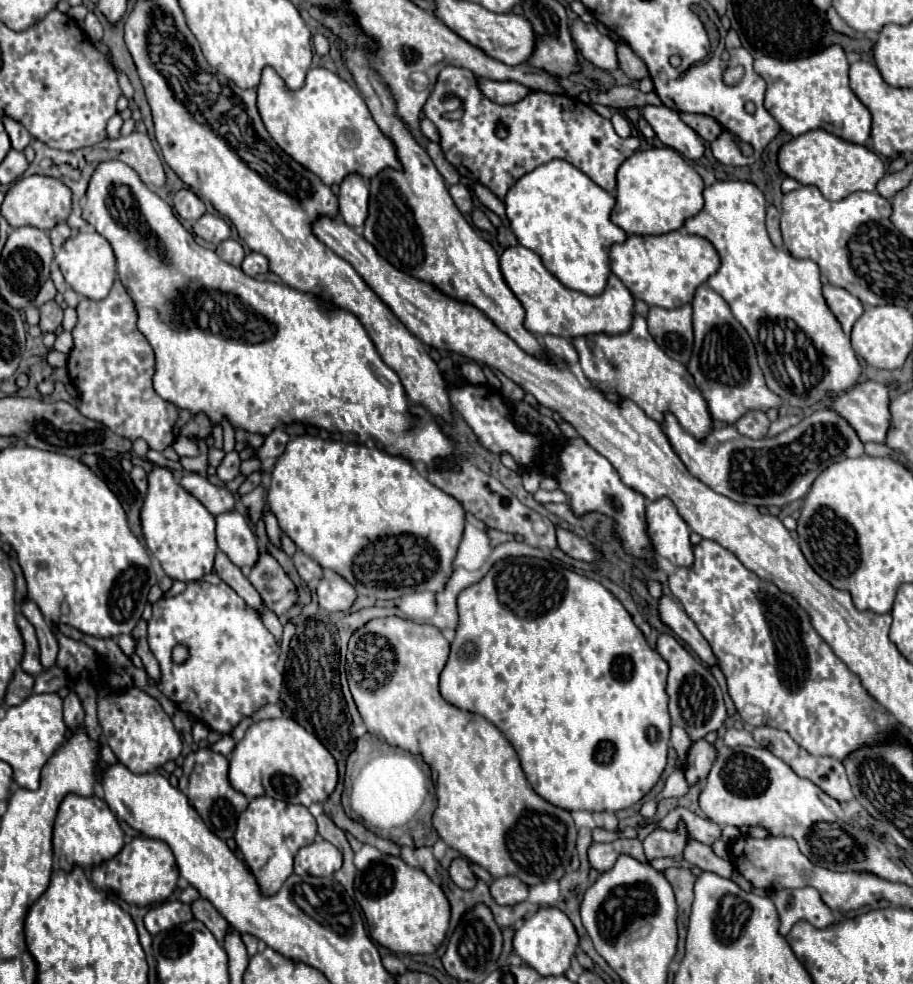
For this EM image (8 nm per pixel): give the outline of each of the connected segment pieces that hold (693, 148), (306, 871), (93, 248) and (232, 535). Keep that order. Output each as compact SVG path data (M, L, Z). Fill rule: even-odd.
M661 105L661 107L643 107L643 117L649 121L649 125L655 129L657 137L661 143L667 147L679 151L687 159L699 159L705 153L705 147L699 139L699 135L687 127L681 119L679 113Z
M317 837L311 845L303 847L295 855L297 875L317 875L327 877L341 869L341 853L329 841Z
M81 231L75 237L69 237L63 243L61 251L55 255L55 261L59 263L65 281L79 295L89 297L89 299L105 299L105 295L109 295L111 285L113 285L115 275L117 275L115 255L113 255L109 241L103 235L99 235L97 231Z
M227 511L215 515L217 523L217 545L221 551L229 555L237 567L253 567L259 559L255 533L251 531L247 519L237 511Z

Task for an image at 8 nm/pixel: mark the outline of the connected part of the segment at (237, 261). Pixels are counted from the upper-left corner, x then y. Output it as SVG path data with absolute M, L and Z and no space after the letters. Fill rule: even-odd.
M227 239L227 241L219 243L219 247L217 247L217 255L219 255L223 261L227 261L229 265L239 267L239 265L243 263L245 251L243 251L241 243L237 243L237 241L233 241L233 239Z

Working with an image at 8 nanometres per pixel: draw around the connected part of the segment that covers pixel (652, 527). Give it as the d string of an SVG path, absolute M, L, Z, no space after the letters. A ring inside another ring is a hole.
M669 497L647 503L647 535L657 555L669 559L677 567L693 563L693 545L689 541L689 527L677 513Z

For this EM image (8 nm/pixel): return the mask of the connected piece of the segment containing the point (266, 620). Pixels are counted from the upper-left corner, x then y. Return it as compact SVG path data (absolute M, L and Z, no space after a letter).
M263 607L263 615L261 615L261 619L263 619L263 625L265 625L273 635L275 635L275 639L277 639L277 641L281 641L283 625L279 623L279 617L277 617L277 615L273 615L273 611L271 611L271 609Z

